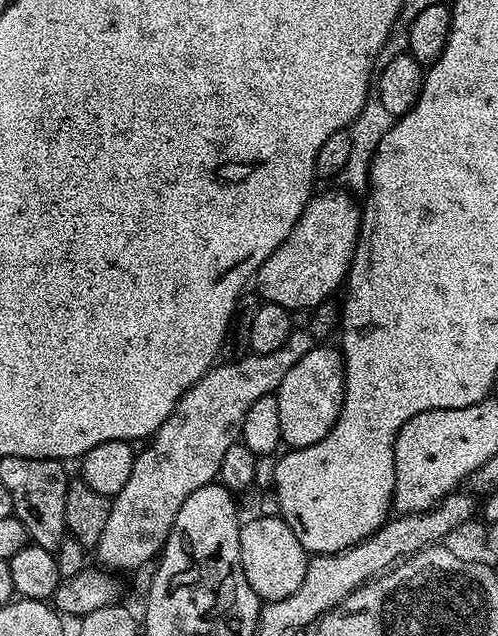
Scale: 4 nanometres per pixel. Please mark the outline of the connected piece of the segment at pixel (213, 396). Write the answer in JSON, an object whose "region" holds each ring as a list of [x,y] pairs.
{"region":[[[327,305],[318,308],[316,315],[319,316],[311,323],[312,336],[307,331],[295,329],[285,345],[273,353],[247,353],[234,361],[220,362],[182,395],[173,413],[146,444],[148,447],[136,454],[133,473],[129,473],[125,489],[111,499],[109,521],[97,548],[98,562],[104,568],[115,573],[135,571],[162,552],[173,521],[177,513],[181,513],[181,505],[185,505],[185,497],[219,479],[225,453],[243,434],[249,405],[278,391],[281,381],[285,381],[285,373],[314,349],[317,341],[326,340],[323,338],[331,331],[329,308]]]}

